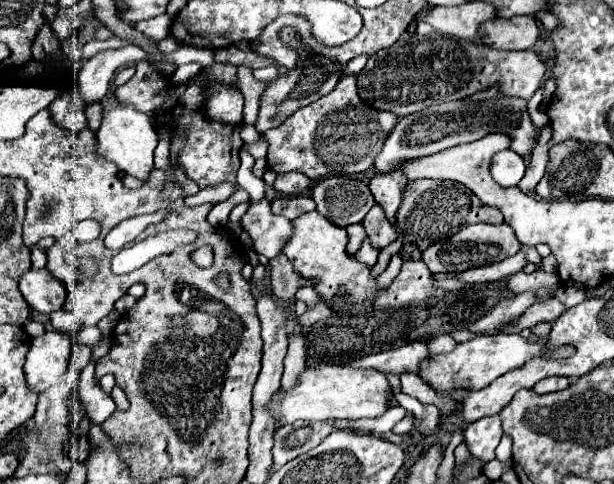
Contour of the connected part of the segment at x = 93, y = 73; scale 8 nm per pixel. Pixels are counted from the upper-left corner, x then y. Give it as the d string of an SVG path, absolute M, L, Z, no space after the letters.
M126 45L116 51L100 51L98 55L86 59L82 63L82 71L80 71L82 101L84 103L100 101L108 91L114 71L122 65L128 65L128 63L134 63L140 59L150 59L150 57L136 45Z

